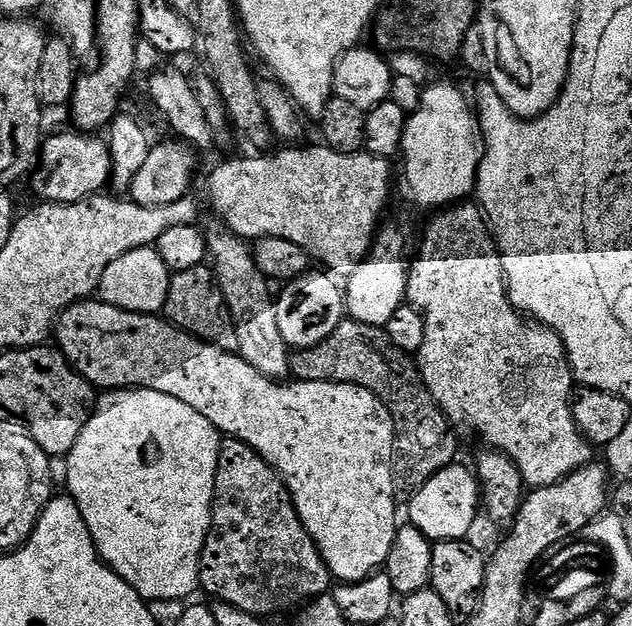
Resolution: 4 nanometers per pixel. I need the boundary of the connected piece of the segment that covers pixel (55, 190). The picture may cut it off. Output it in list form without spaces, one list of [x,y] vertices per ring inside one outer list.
[[[78,130],[63,131],[42,140],[41,154],[37,159],[39,172],[35,175],[35,191],[43,201],[52,203],[76,203],[90,195],[98,195],[103,186],[111,183],[111,149],[91,133]]]

